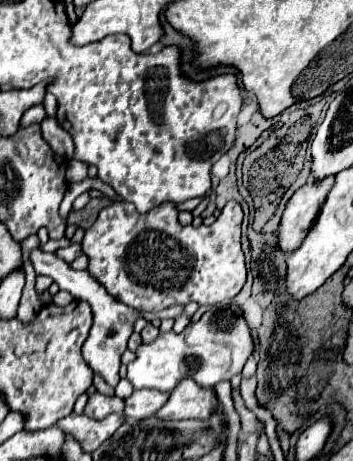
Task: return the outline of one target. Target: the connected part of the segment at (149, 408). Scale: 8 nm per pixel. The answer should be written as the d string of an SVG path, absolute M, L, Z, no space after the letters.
M152 389L134 391L126 399L126 417L146 419L146 417L154 415L166 403L166 397L170 397L170 393L158 393L158 391L152 391Z

